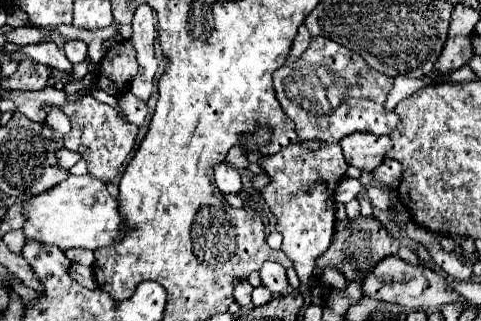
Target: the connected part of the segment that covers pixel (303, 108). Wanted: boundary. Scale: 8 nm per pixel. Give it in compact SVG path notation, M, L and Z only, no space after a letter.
M314 37L302 59L286 63L274 73L276 97L284 113L290 119L296 119L298 137L338 143L342 137L356 131L374 135L390 135L394 131L398 115L384 107L394 79L386 75L380 79L372 67L356 59L362 57L332 39Z

